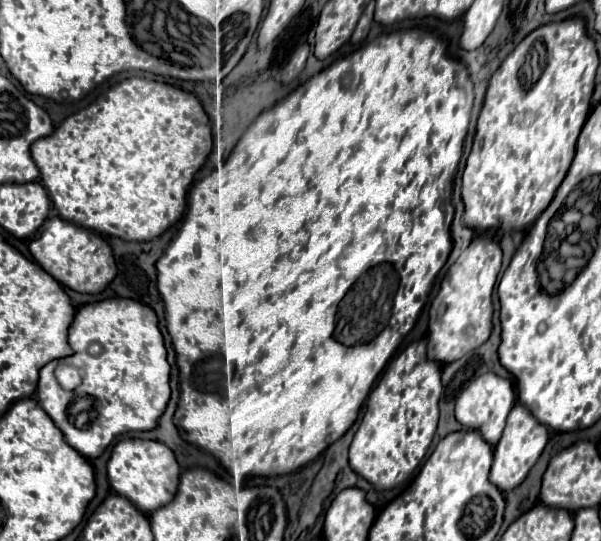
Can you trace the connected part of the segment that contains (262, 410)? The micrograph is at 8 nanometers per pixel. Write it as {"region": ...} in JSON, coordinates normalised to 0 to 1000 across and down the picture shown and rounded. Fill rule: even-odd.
{"region":[[[687,50],[667,61],[637,61],[601,83],[584,102],[557,109],[547,124],[501,153],[474,183],[461,187],[451,201],[441,201],[408,238],[374,301],[344,327],[321,338],[314,353],[314,386],[298,434],[278,453],[275,468],[261,482],[261,534],[275,560],[278,612],[288,627],[298,678],[301,734],[291,760],[291,786],[298,789],[298,800],[308,815],[348,834],[384,878],[394,874],[398,882],[451,882],[484,874],[521,852],[537,830],[544,830],[584,789],[607,734],[617,723],[617,712],[694,593],[694,582],[717,538],[720,516],[750,468],[750,409],[757,397],[750,379],[754,327],[770,287],[770,261],[780,235],[784,198],[787,157],[780,135],[744,102],[740,76],[704,50]]]}

